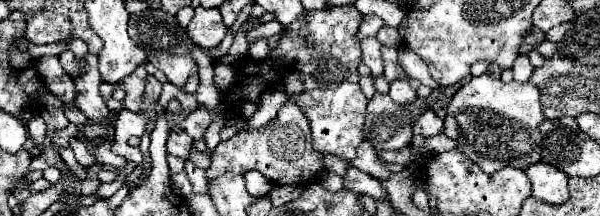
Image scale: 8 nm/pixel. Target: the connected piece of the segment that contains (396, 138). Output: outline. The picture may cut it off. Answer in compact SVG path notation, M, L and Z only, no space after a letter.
M376 92L366 108L364 138L378 150L400 150L412 142L414 122L428 110L424 98L408 104L396 104L388 94Z

